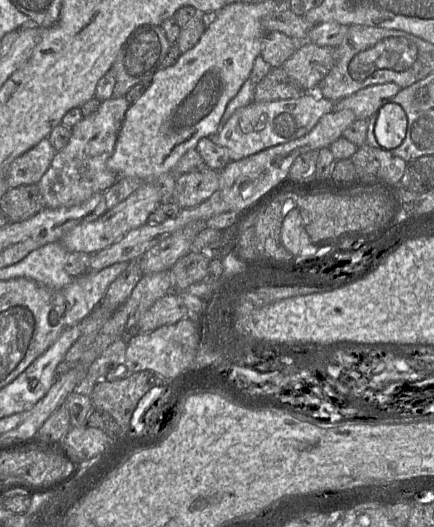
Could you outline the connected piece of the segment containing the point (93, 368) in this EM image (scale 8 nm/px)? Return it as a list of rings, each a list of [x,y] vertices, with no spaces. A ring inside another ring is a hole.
[[[124,340],[109,345],[89,366],[81,387],[76,390],[86,391],[90,396],[90,391],[96,384],[121,380],[131,375],[132,372],[125,365],[126,349],[127,343]]]

